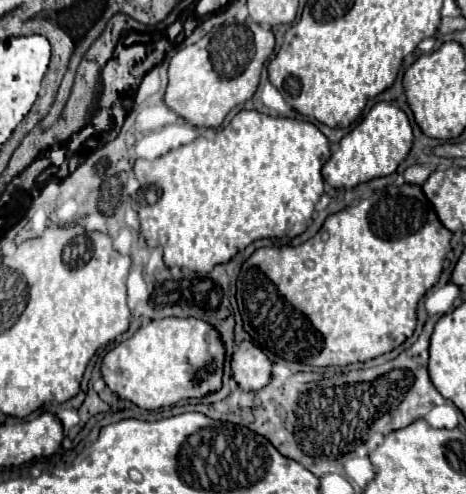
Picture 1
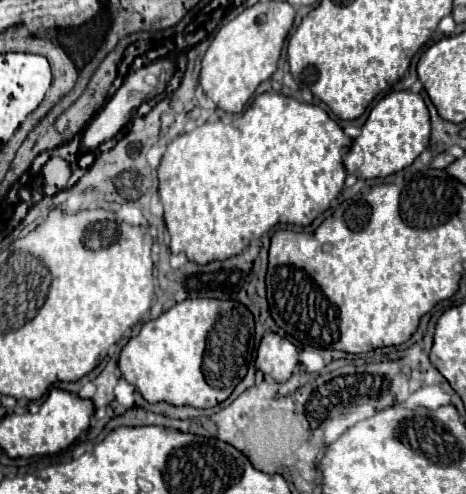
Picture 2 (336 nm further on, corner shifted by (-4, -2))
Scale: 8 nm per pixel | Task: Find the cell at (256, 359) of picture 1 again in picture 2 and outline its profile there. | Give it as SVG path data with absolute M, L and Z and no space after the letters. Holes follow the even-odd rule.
M265 334L255 366L263 374L273 376L275 382L285 382L299 366L299 348L279 334Z

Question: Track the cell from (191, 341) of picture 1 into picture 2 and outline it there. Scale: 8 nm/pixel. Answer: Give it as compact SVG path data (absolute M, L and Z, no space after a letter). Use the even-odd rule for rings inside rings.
M195 298L183 300L163 312L159 318L143 324L141 332L133 336L127 346L121 350L119 368L123 378L133 384L141 396L155 404L167 402L173 406L195 406L195 408L213 408L219 402L227 400L233 388L247 374L247 366L255 354L255 320L247 306L235 300L211 300Z

